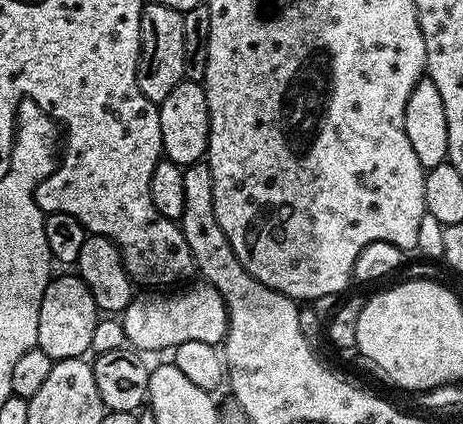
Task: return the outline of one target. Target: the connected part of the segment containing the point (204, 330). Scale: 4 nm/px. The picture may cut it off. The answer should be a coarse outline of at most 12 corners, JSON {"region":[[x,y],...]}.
{"region":[[213,285],[138,292],[119,317],[146,354],[220,346],[229,330]]}

